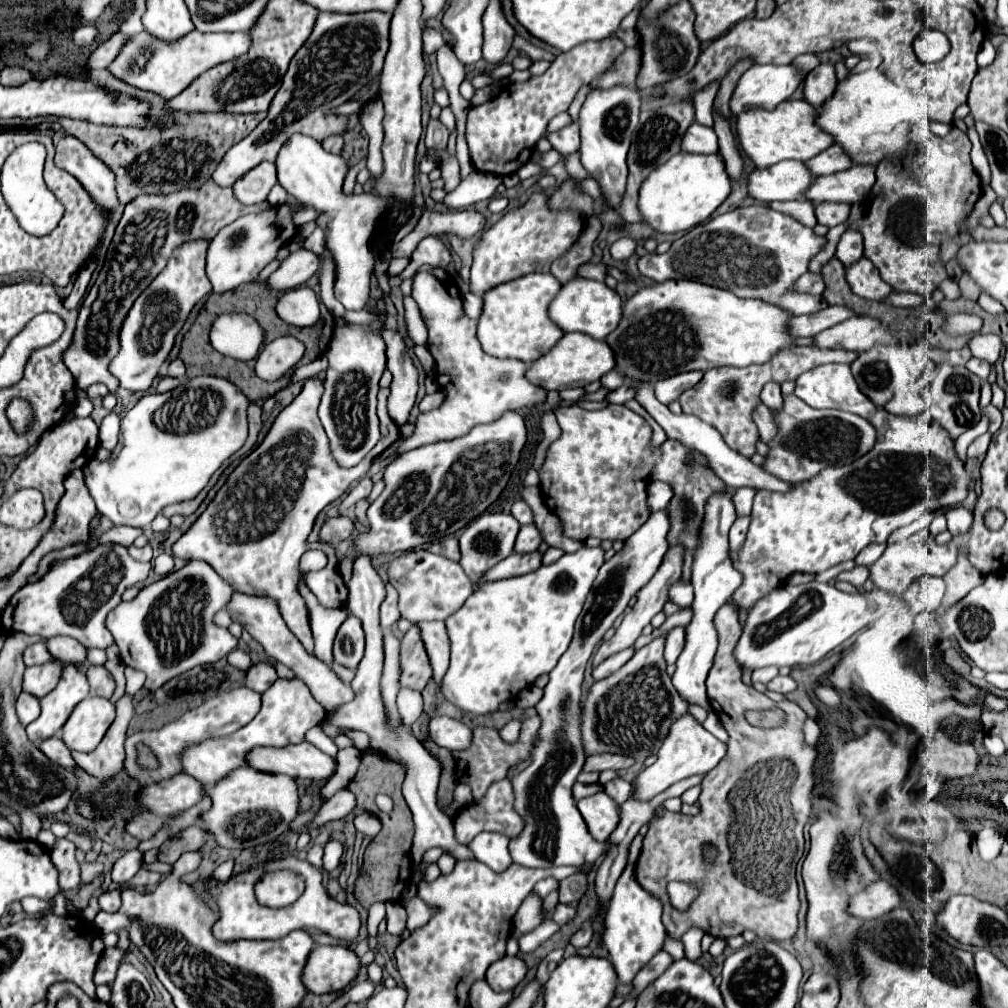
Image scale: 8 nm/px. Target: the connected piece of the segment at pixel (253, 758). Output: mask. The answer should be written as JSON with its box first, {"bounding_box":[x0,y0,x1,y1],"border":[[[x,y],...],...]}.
{"bounding_box":[247,741,335,779],"border":[[[307,741],[281,749],[255,747],[247,753],[247,765],[263,773],[279,773],[295,779],[323,779],[333,775],[335,769],[333,759]]]}

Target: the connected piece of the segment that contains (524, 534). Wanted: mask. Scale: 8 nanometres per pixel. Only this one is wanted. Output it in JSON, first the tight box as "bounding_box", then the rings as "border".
{"bounding_box":[513,523,541,553],"border":[[[533,523],[521,525],[513,551],[515,553],[533,553],[533,551],[537,551],[539,545],[541,545],[541,537],[539,537],[539,531],[535,529],[535,525]]]}

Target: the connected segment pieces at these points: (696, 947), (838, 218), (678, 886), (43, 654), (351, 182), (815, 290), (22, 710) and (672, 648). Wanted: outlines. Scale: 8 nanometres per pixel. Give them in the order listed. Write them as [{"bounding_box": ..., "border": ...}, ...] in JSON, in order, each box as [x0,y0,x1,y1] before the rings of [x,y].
[{"bounding_box":[681,929,705,961],"border":[[[689,929],[685,935],[681,935],[681,943],[683,943],[683,947],[685,947],[685,957],[687,959],[691,959],[691,961],[697,961],[701,955],[703,955],[703,951],[701,951],[701,937],[703,937],[705,933],[701,931],[701,929]]]},{"bounding_box":[815,203,851,227],"border":[[[827,203],[827,205],[815,207],[817,221],[827,227],[835,227],[835,225],[845,223],[849,219],[849,213],[851,213],[851,205],[843,205],[843,203]]]},{"bounding_box":[669,881,695,910],"border":[[[673,881],[669,887],[669,899],[672,904],[685,904],[686,910],[688,906],[695,899],[695,887],[693,885],[687,885],[687,883],[677,883]]]},{"bounding_box":[25,643,53,667],"border":[[[35,643],[35,645],[29,645],[25,649],[25,665],[30,667],[32,665],[41,665],[41,663],[47,663],[47,661],[53,661],[53,655],[47,651],[47,645],[45,643]]]},{"bounding_box":[343,158,367,195],"border":[[[367,158],[360,161],[358,165],[353,167],[353,169],[350,169],[344,179],[343,183],[343,192],[346,195],[350,195],[353,193],[354,186],[356,184],[356,177],[357,174],[362,170],[363,168],[366,168]]]},{"bounding_box":[793,273,825,295],"border":[[[805,273],[805,275],[801,275],[795,283],[793,283],[793,289],[797,291],[797,293],[811,293],[811,295],[821,295],[823,293],[823,289],[825,289],[825,285],[823,285],[823,279],[821,279],[821,275],[813,275],[813,273]]]},{"bounding_box":[15,693,39,727],"border":[[[21,693],[15,703],[15,709],[17,709],[17,717],[19,717],[21,725],[27,727],[31,721],[35,721],[39,717],[39,699],[27,697],[25,693]]]},{"bounding_box":[665,627,685,665],"border":[[[673,627],[669,631],[669,635],[665,637],[665,661],[669,665],[675,665],[679,653],[683,651],[683,635],[685,635],[685,627]]]}]

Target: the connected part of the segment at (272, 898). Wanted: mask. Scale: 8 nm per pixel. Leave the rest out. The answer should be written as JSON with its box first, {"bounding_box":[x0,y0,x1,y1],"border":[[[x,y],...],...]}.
{"bounding_box":[255,869,305,907],"border":[[[279,869],[271,873],[263,873],[255,883],[255,895],[261,905],[267,907],[287,907],[295,901],[287,901],[287,897],[299,897],[305,891],[305,881],[301,875]]]}

